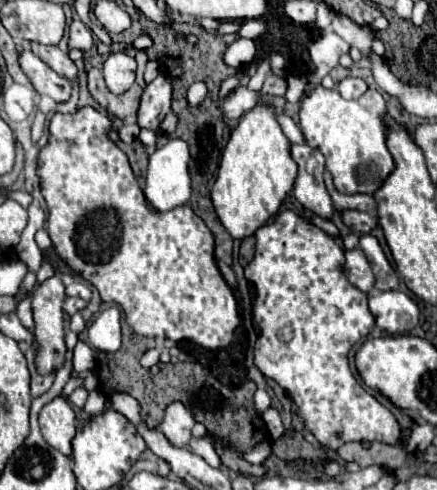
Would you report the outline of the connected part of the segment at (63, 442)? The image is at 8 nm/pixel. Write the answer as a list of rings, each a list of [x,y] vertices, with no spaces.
[[[57,396],[53,402],[45,404],[39,412],[39,426],[49,446],[71,456],[71,438],[75,438],[75,412],[69,402]]]

